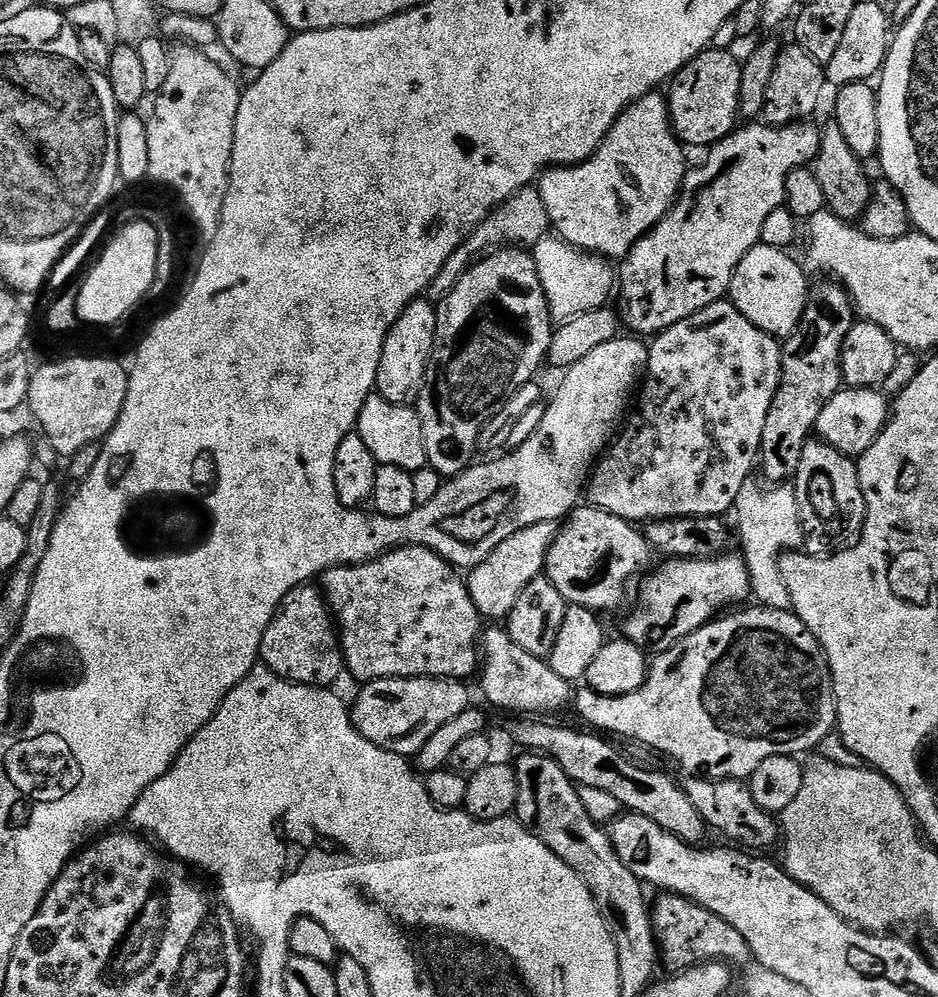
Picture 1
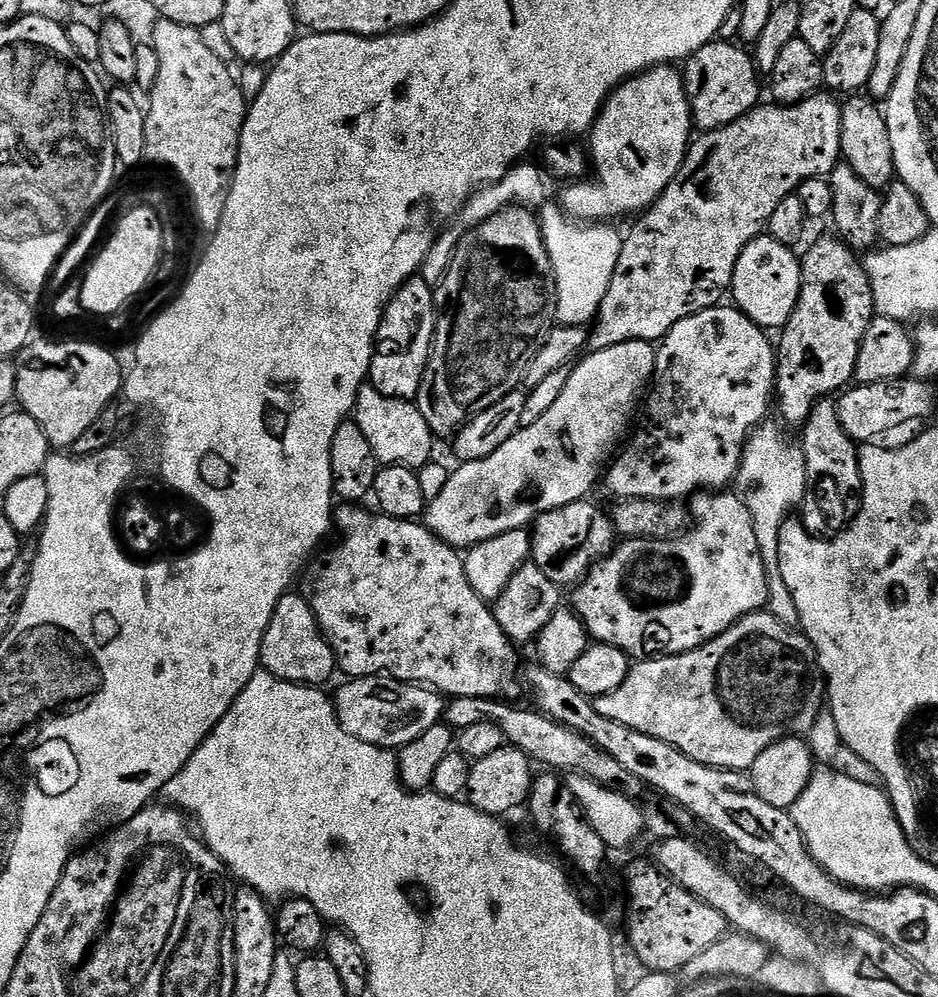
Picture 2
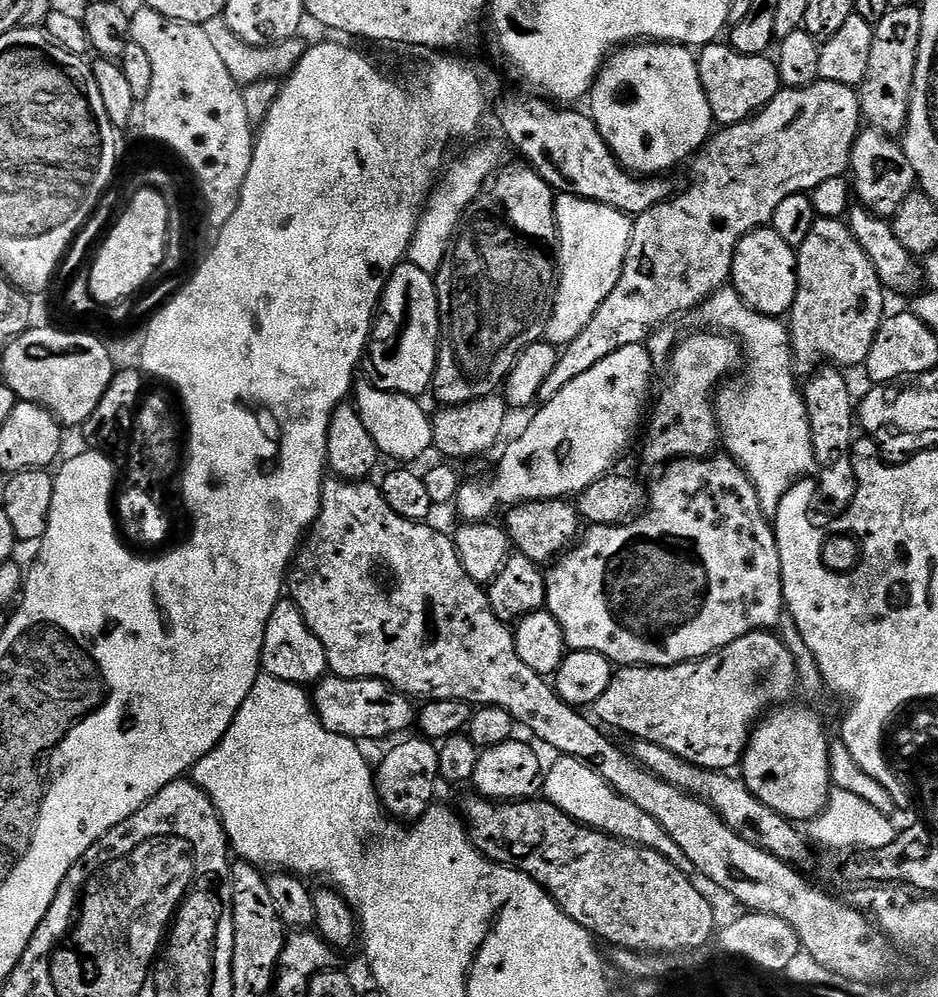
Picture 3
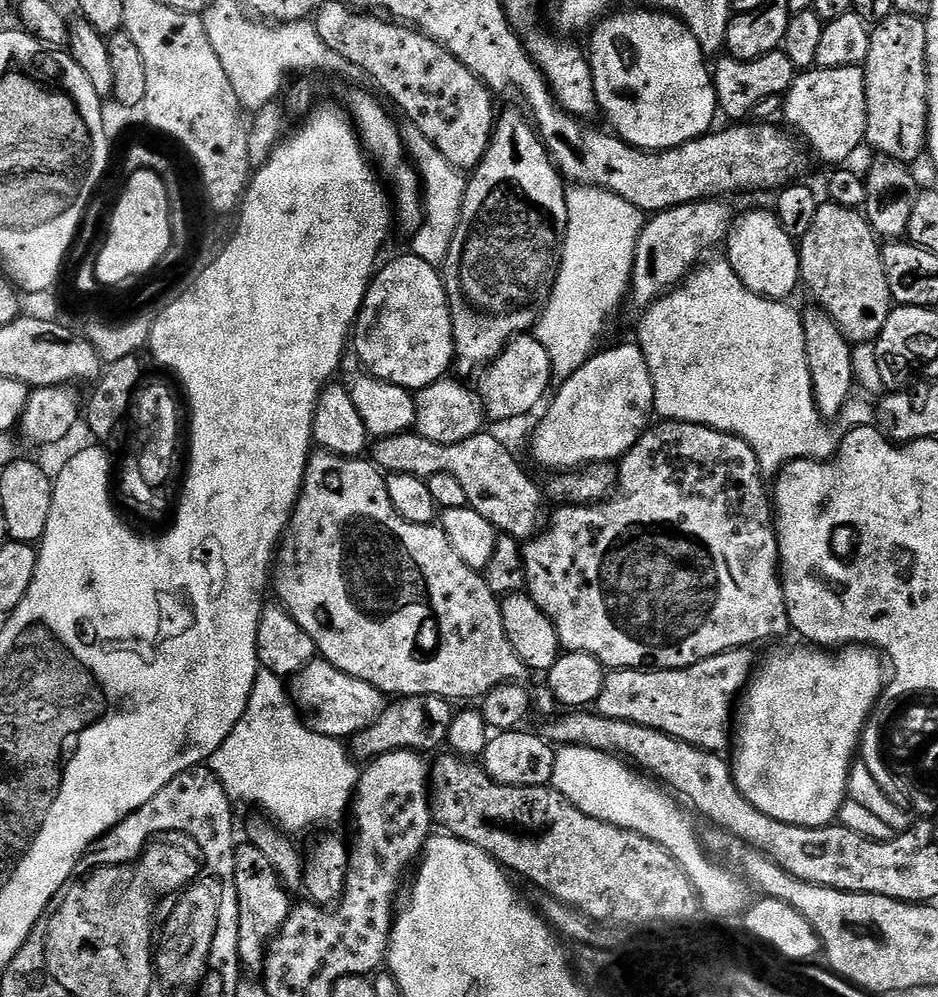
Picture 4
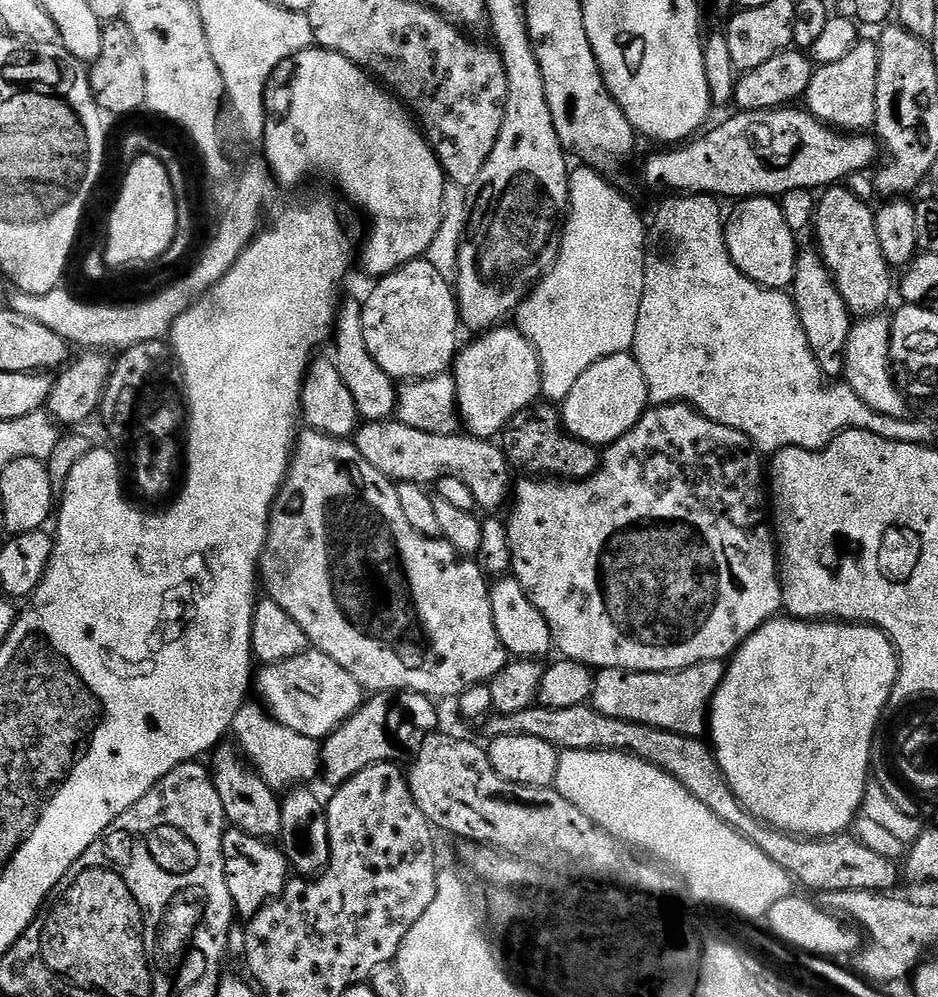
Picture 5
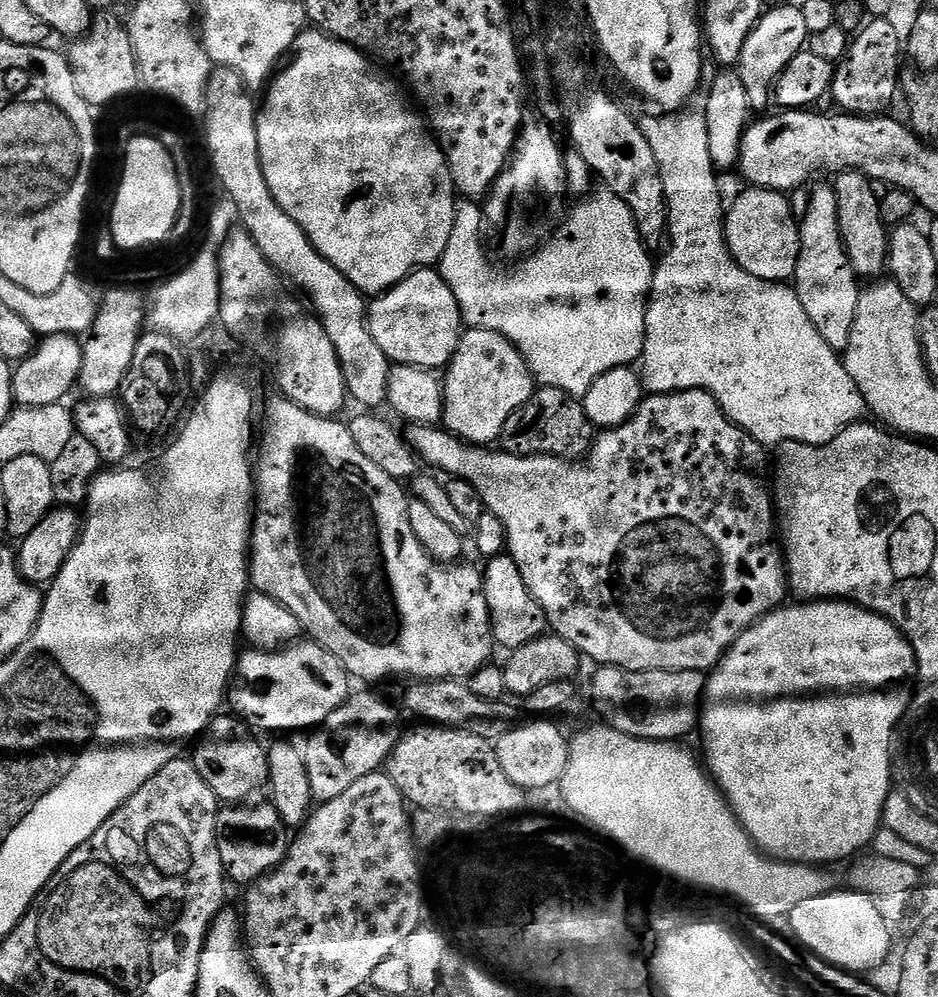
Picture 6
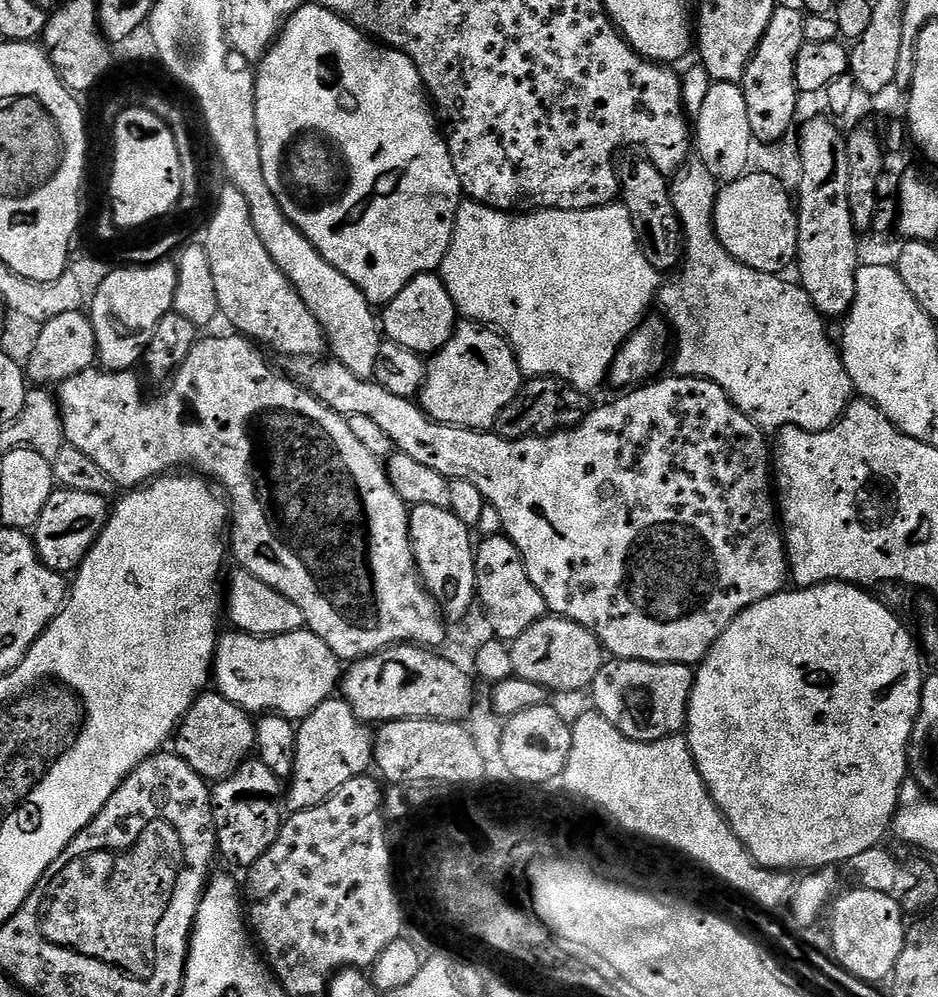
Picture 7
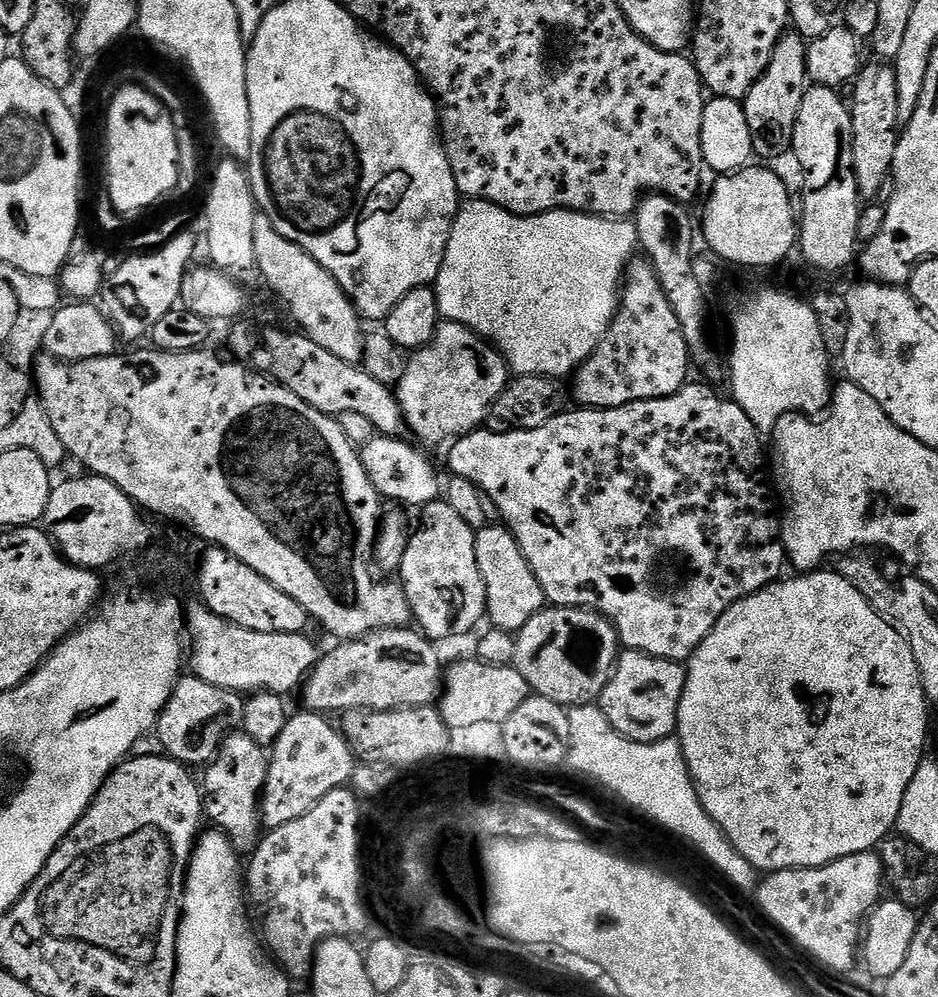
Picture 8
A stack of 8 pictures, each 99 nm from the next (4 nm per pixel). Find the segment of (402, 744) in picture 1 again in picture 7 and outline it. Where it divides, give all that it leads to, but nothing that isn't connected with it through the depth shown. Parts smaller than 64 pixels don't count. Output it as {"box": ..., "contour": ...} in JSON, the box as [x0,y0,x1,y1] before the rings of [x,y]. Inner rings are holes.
{"box":[214,630,342,722],"contour":[[[228,630],[216,641],[214,661],[214,688],[230,702],[249,714],[271,714],[285,716],[293,722],[304,720],[322,702],[326,702],[337,691],[342,680],[342,661],[318,638],[318,634],[307,630],[282,634],[281,636],[251,636],[248,632]]]}

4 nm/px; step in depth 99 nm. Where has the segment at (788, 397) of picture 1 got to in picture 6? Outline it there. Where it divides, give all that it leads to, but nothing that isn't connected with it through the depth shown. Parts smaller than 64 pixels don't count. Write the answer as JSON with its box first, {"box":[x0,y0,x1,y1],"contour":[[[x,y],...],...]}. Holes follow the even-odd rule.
{"box":[834,172,888,278],"contour":[[[841,172],[835,177],[834,191],[838,202],[838,226],[844,248],[848,251],[848,263],[852,265],[857,277],[876,278],[885,271],[888,263],[888,237],[886,225],[880,217],[880,201],[874,198],[868,177],[860,172]]]}

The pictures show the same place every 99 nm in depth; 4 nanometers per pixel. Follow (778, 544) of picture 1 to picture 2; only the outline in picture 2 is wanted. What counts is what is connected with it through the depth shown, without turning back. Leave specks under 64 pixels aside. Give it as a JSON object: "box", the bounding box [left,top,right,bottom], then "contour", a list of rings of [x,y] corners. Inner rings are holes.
{"box":[738,422,806,630],"contour":[[[765,422],[748,437],[738,473],[738,492],[744,498],[744,505],[750,510],[750,518],[754,520],[754,534],[758,534],[758,550],[762,554],[764,573],[768,579],[766,611],[778,618],[782,626],[796,630],[800,627],[798,606],[794,606],[794,597],[790,595],[790,590],[786,590],[786,582],[782,582],[778,566],[778,534],[795,513],[792,511],[795,508],[797,511],[804,503],[806,458],[803,447],[797,441],[795,444],[794,441],[787,440],[780,433],[781,425],[776,424]]]}

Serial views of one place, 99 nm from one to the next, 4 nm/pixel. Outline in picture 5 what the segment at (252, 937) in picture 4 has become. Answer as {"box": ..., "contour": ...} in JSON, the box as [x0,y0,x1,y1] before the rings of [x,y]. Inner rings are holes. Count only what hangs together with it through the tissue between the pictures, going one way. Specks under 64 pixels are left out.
{"box":[222,827,290,921],"contour":[[[229,827],[224,833],[222,854],[226,866],[226,886],[230,886],[232,907],[239,919],[241,916],[241,921],[251,920],[254,914],[258,914],[258,910],[262,910],[262,906],[284,892],[290,879],[290,865],[275,843]]]}

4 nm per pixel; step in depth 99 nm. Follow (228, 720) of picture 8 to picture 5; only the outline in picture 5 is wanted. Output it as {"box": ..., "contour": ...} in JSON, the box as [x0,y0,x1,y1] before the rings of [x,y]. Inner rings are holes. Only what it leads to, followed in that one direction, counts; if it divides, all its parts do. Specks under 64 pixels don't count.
{"box":[210,743,282,842],"contour":[[[221,743],[211,753],[210,771],[212,781],[222,798],[224,819],[231,827],[251,836],[272,842],[277,839],[282,830],[282,810],[280,809],[281,797],[259,776],[242,755],[239,747]]]}

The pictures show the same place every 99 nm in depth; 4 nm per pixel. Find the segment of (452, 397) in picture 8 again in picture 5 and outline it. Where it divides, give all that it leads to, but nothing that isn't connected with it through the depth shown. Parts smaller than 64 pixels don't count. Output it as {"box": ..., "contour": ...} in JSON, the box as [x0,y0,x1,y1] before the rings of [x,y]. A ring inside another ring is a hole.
{"box":[454,326,541,440],"contour":[[[497,326],[477,335],[473,344],[459,349],[454,361],[454,375],[458,390],[458,407],[463,427],[479,440],[492,440],[499,437],[508,423],[524,408],[533,407],[541,399],[540,355],[534,345],[520,333],[519,327]]]}

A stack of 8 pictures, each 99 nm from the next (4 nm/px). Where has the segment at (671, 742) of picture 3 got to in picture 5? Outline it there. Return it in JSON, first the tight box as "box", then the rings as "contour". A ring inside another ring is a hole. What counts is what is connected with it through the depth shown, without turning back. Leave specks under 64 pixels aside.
{"box":[590,660,726,738],"contour":[[[722,660],[695,664],[681,672],[627,672],[602,668],[592,681],[590,704],[610,718],[700,738],[709,731],[712,699],[724,680],[725,671],[726,664]]]}

